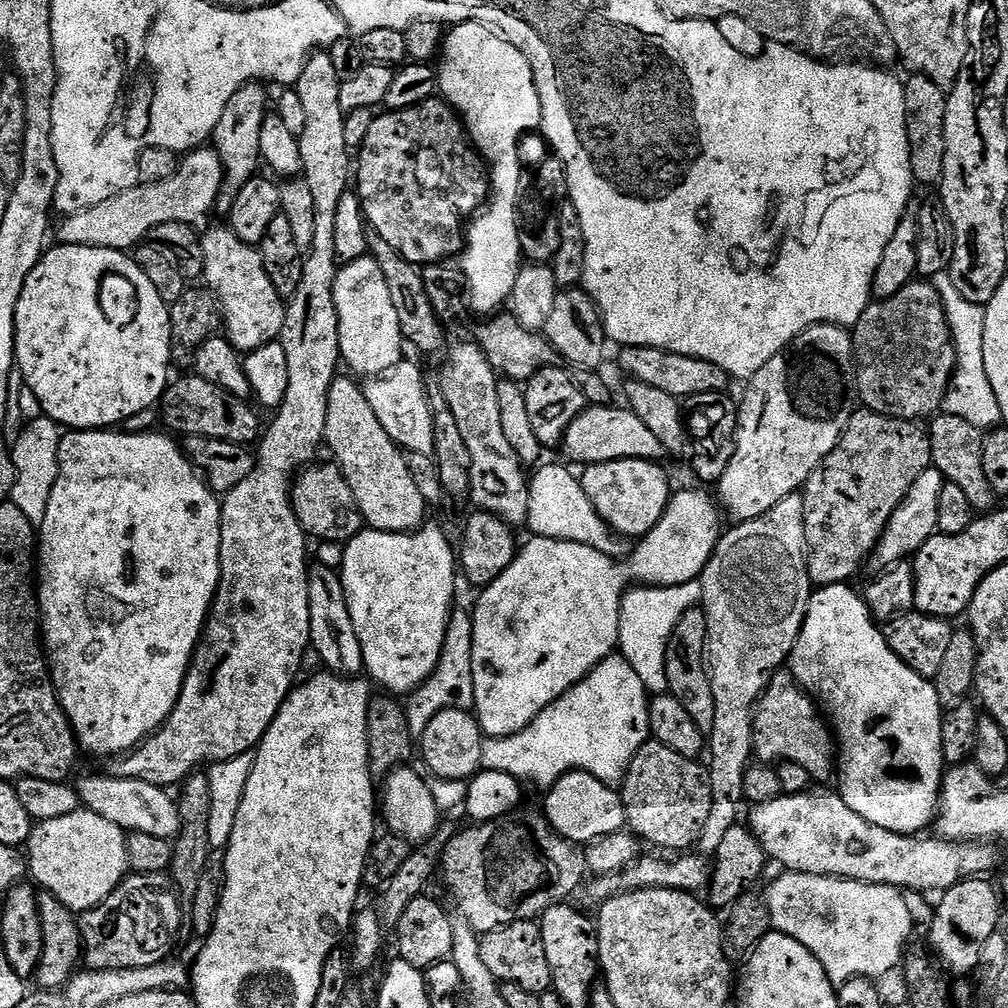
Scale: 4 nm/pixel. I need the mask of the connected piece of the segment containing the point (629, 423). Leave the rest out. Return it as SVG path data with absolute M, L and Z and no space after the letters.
M588 406L566 430L562 441L562 449L579 466L614 462L615 460L651 460L659 461L665 450L654 438L654 434L646 427L646 422L638 418L627 406Z

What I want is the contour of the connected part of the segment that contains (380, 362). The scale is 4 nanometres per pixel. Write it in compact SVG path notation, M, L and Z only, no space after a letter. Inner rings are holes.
M371 255L345 264L337 271L334 306L338 310L340 358L357 372L357 377L383 376L397 362L405 359L406 341L398 326L398 314L394 310L390 290L386 287L386 278Z

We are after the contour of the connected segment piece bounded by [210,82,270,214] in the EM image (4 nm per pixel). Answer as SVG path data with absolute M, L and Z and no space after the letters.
M253 82L244 84L236 93L230 102L222 110L222 118L218 118L218 126L212 132L210 137L216 152L220 155L220 161L224 167L224 185L216 199L215 211L221 214L231 212L234 206L234 198L238 198L238 190L246 186L246 182L257 175L261 167L262 159L261 131L262 124L268 107L268 92L263 83Z

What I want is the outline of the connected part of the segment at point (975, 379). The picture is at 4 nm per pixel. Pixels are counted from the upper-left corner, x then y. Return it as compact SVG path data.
M949 271L938 273L932 278L935 289L943 300L947 324L951 328L955 344L956 366L944 396L943 411L954 418L963 418L970 426L981 430L991 430L1001 423L1000 407L994 395L994 388L986 375L983 361L983 335L985 333L985 310L983 305L967 302L953 282Z

